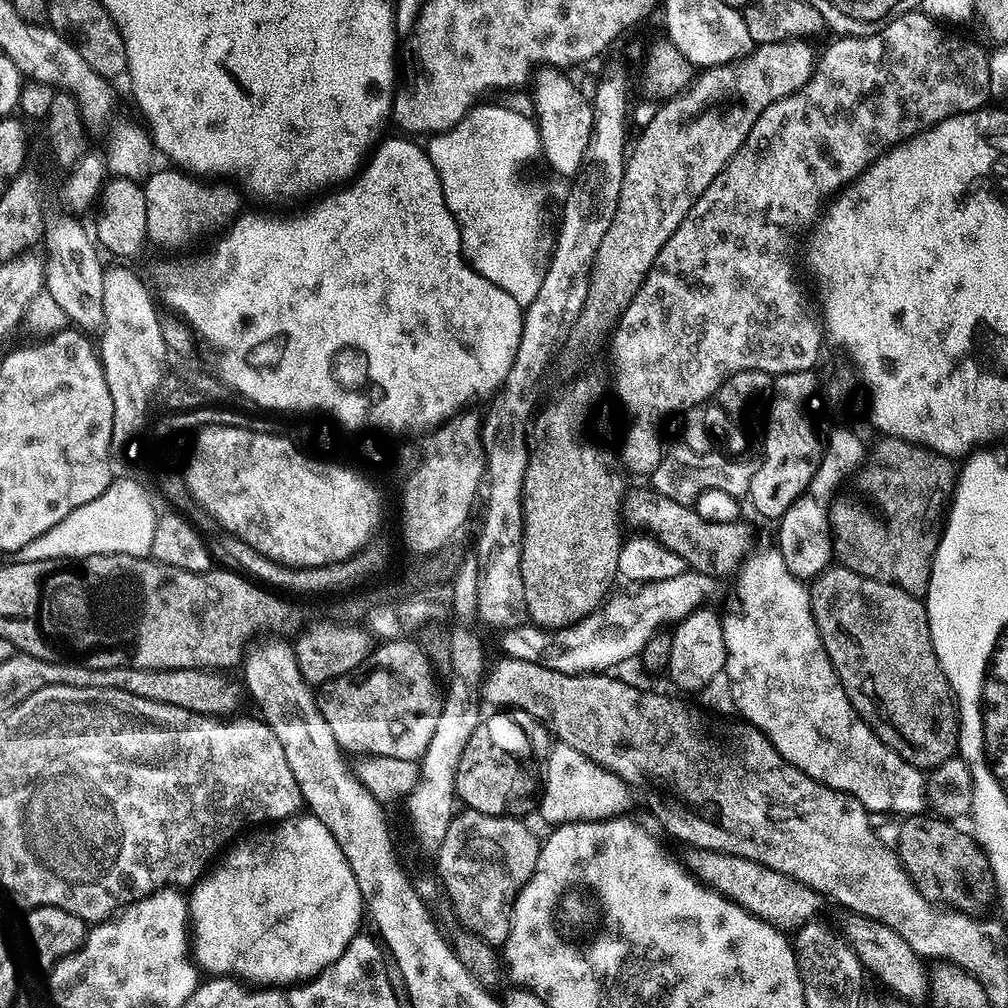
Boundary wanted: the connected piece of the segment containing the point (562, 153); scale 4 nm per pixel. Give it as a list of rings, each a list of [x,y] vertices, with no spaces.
[[[568,80],[557,84],[544,84],[536,94],[536,127],[540,129],[540,146],[543,159],[560,176],[572,176],[585,167],[592,145],[594,112],[589,97],[583,96]]]

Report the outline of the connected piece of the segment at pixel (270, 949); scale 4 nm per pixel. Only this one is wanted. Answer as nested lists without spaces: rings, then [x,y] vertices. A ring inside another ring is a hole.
[[[297,814],[288,817],[287,820],[279,821],[275,826],[268,826],[263,830],[253,832],[256,832],[253,836],[245,835],[243,838],[237,839],[219,857],[215,867],[201,876],[195,887],[191,889],[190,922],[194,927],[194,956],[202,965],[203,971],[208,974],[245,978],[247,981],[259,982],[264,986],[286,986],[291,982],[302,982],[316,976],[323,968],[329,968],[344,953],[348,943],[361,931],[360,919],[363,921],[366,916],[364,899],[358,890],[354,870],[350,870],[350,862],[346,862],[346,854],[342,854],[338,842],[334,842],[334,834],[330,834],[330,830],[326,830],[326,826],[322,826],[322,822],[317,816]]]

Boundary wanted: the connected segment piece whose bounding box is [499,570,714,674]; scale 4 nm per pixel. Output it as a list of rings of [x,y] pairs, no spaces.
[[[686,570],[678,574],[678,578],[641,584],[635,589],[637,592],[617,591],[609,595],[603,606],[571,628],[539,628],[531,622],[516,624],[499,633],[501,653],[522,662],[534,662],[534,666],[546,666],[546,670],[604,674],[615,664],[626,663],[631,656],[639,657],[643,647],[662,626],[685,620],[695,608],[705,607],[707,600],[704,599],[711,594],[712,584],[713,577]]]

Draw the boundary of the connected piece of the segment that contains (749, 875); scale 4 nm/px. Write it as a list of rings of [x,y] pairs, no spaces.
[[[701,851],[696,857],[695,873],[706,881],[709,887],[740,904],[760,920],[772,924],[777,930],[798,930],[808,921],[817,919],[816,911],[820,908],[820,900],[822,901],[821,893],[807,888],[802,882],[778,870],[770,870],[745,856]]]

